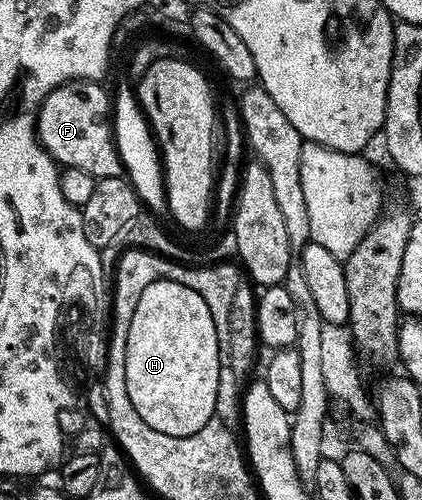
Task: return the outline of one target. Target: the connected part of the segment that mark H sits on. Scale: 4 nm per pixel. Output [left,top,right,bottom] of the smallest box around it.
[125,280,216,434]

